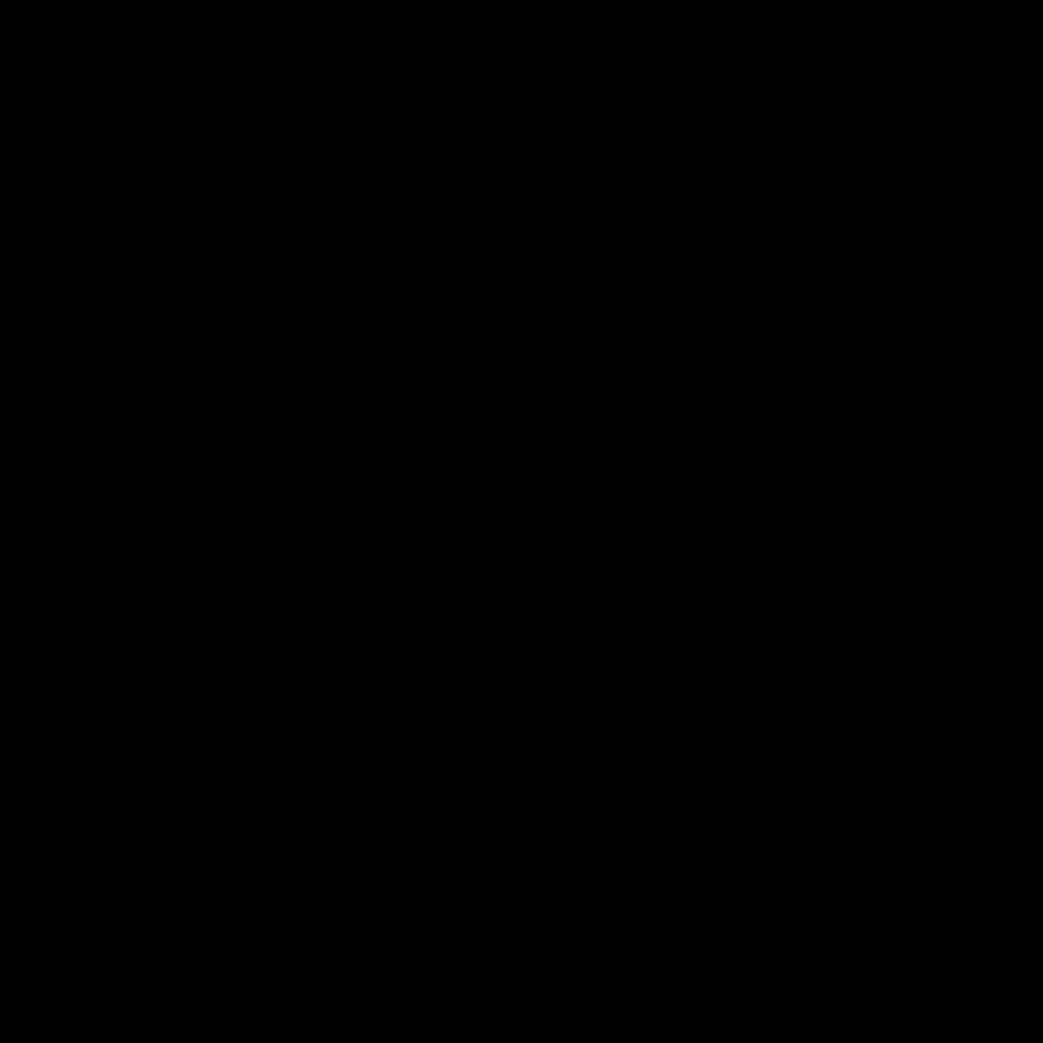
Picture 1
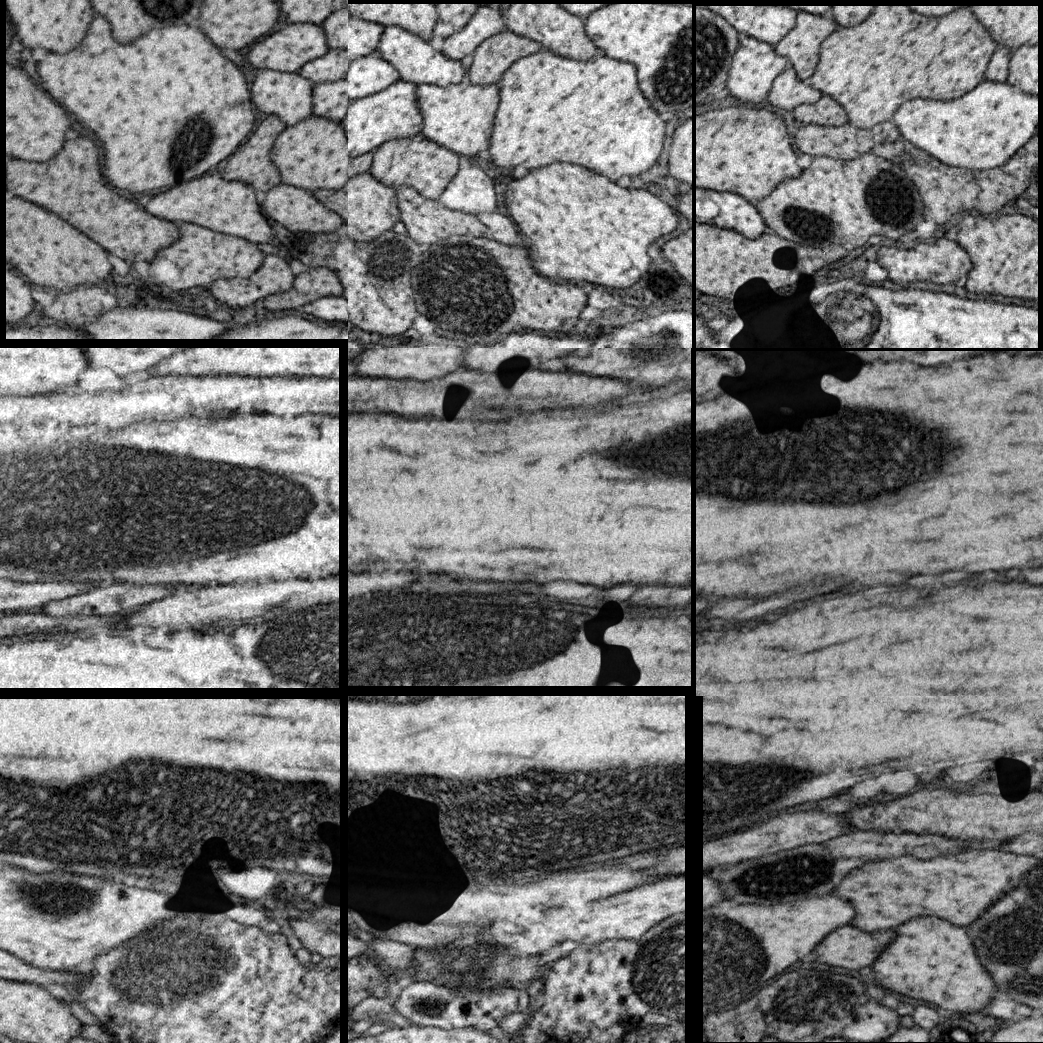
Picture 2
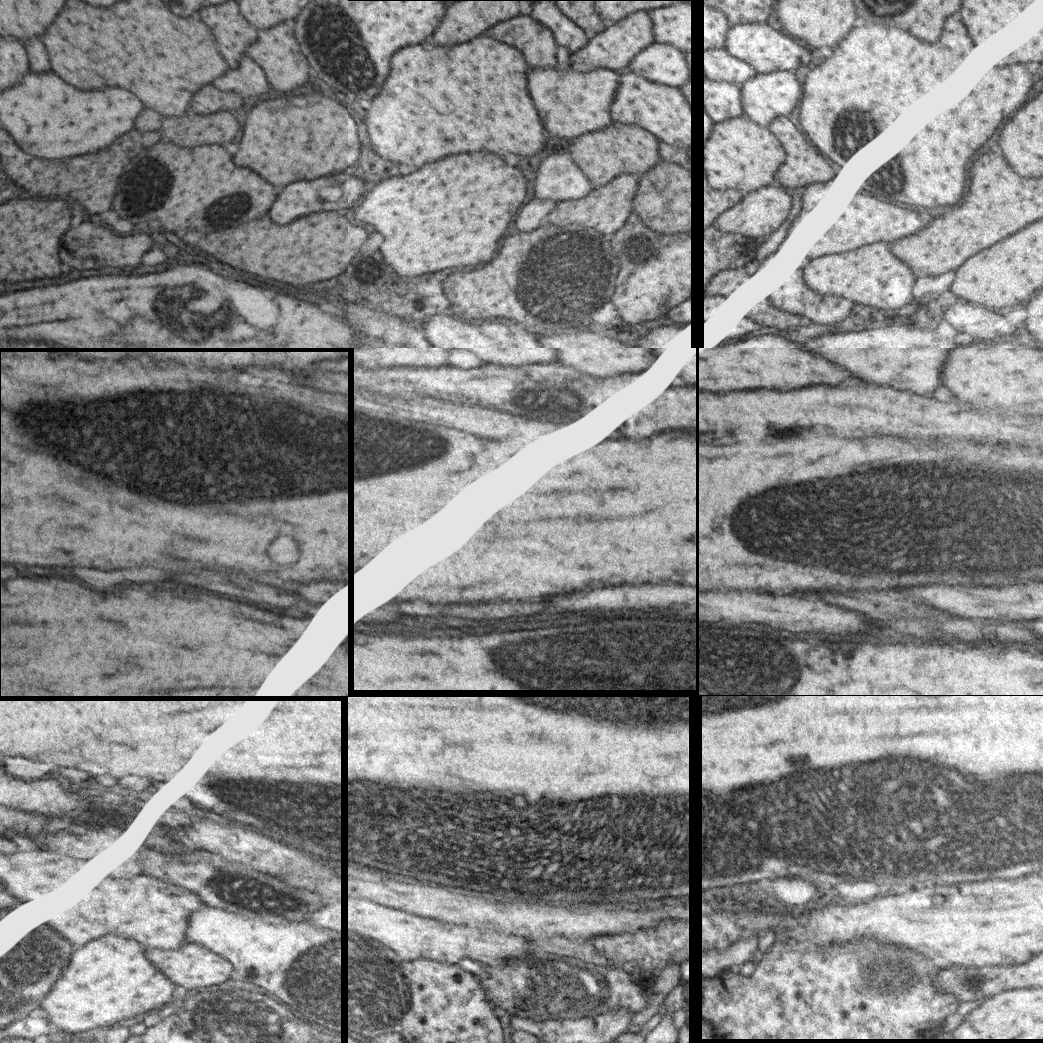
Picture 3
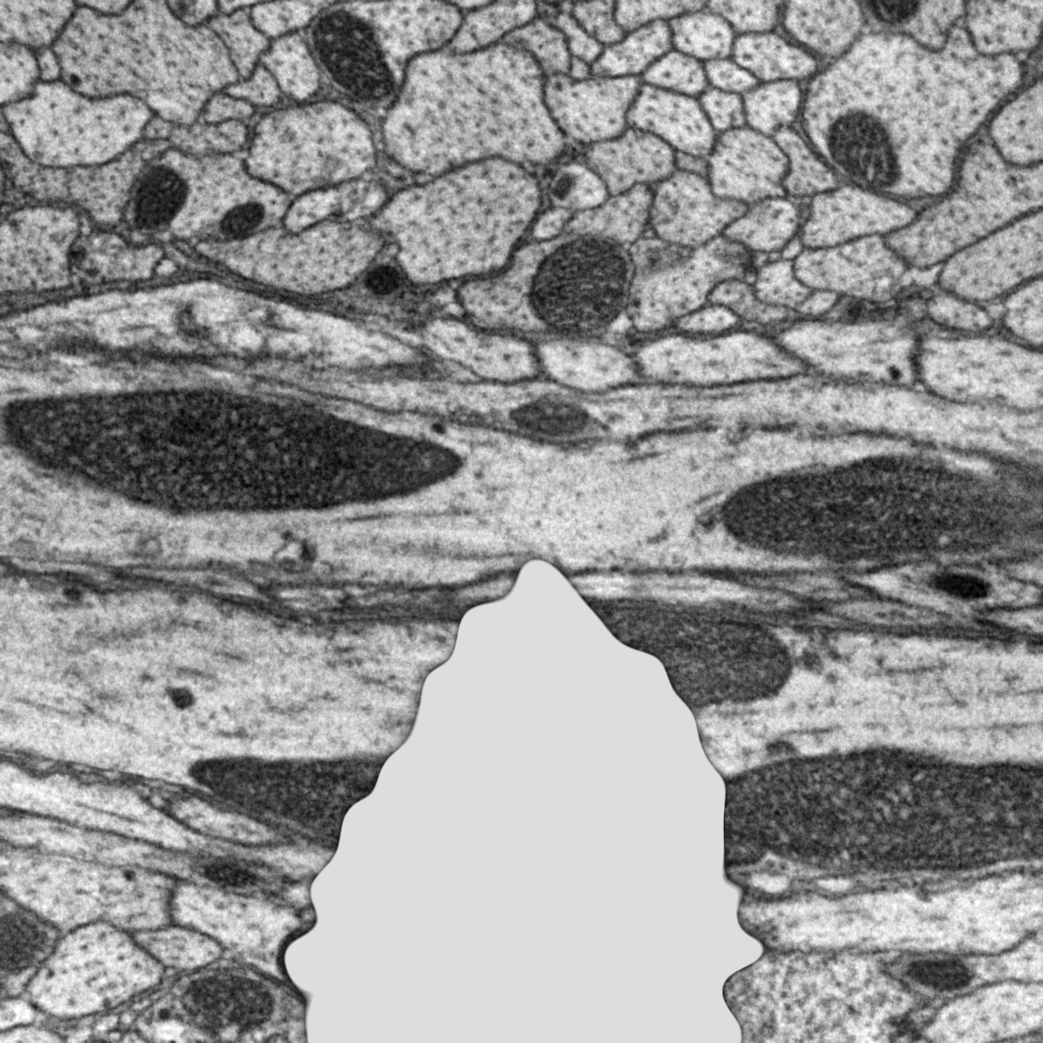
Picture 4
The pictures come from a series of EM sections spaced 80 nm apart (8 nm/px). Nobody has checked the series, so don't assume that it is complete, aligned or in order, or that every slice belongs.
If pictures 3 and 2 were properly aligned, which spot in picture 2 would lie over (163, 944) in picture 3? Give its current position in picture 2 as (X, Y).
(889, 926)

